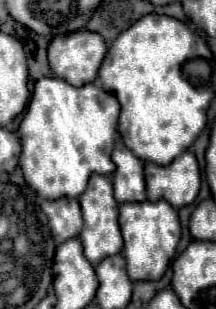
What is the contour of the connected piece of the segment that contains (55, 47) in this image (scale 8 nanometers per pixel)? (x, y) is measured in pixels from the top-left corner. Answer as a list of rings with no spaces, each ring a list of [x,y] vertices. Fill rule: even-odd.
[[[91,30],[55,36],[47,48],[51,72],[73,86],[83,86],[97,78],[105,52],[107,46],[103,38]]]

